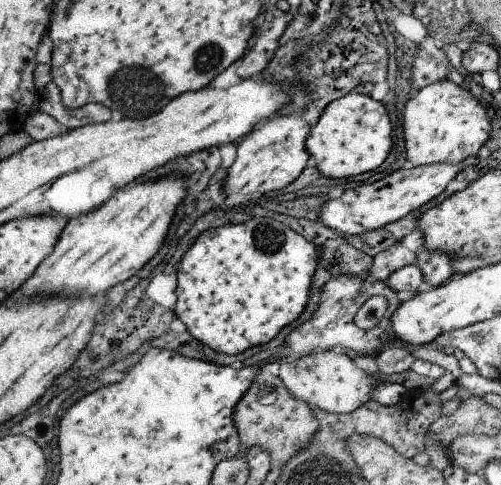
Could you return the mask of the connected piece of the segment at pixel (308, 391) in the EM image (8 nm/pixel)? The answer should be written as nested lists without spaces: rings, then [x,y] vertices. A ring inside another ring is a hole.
[[[323,350],[323,352],[311,352],[295,358],[281,358],[279,360],[279,372],[277,376],[287,386],[293,398],[299,402],[305,402],[311,410],[325,410],[329,414],[353,414],[367,402],[371,402],[371,388],[375,386],[375,378],[371,374],[359,370],[351,358],[343,350]]]

